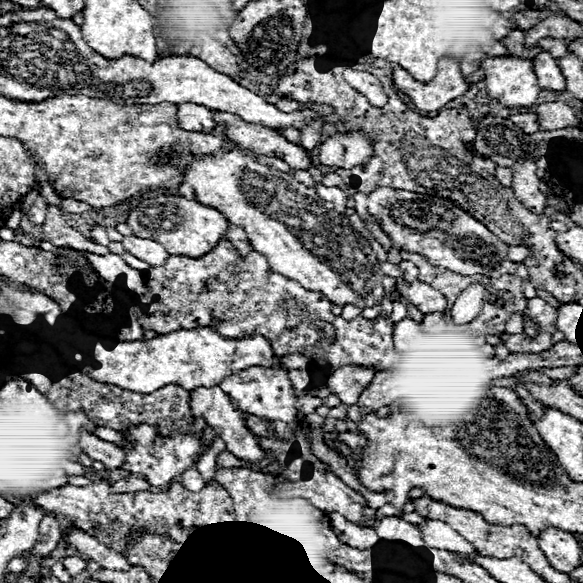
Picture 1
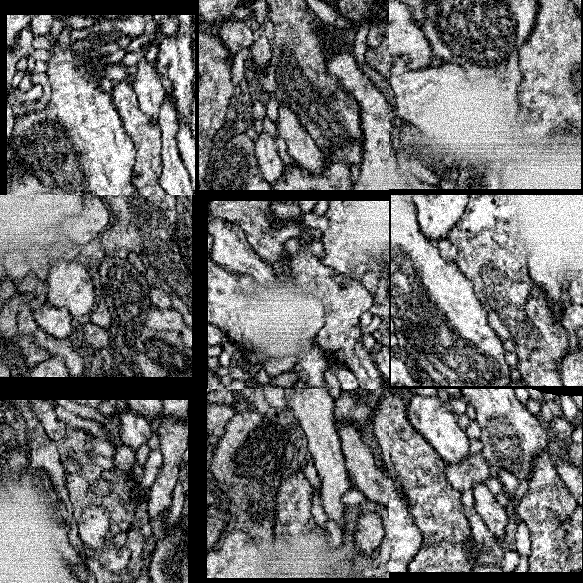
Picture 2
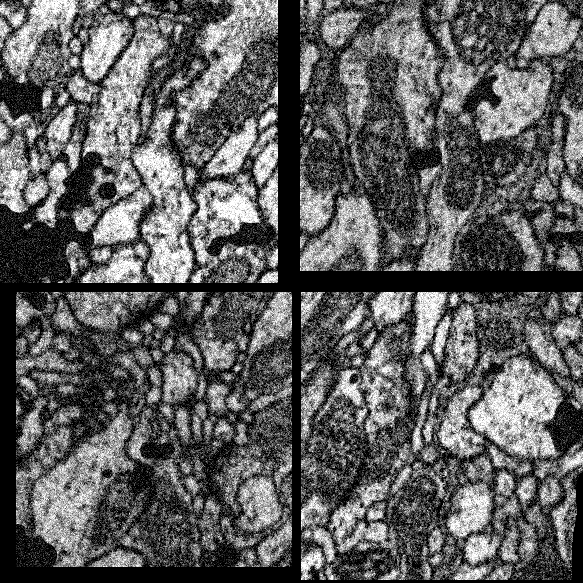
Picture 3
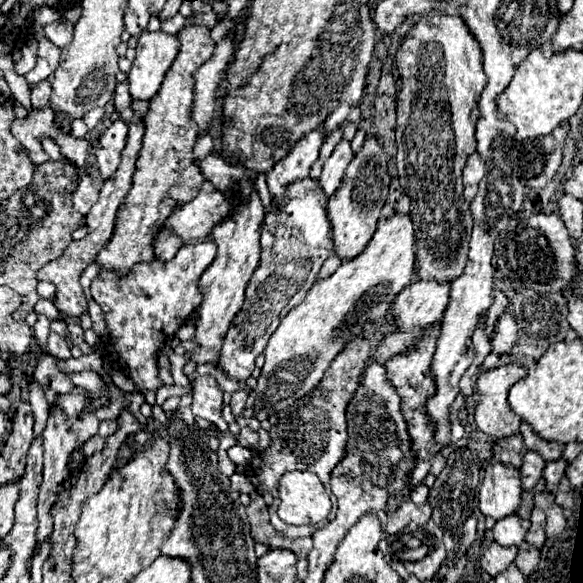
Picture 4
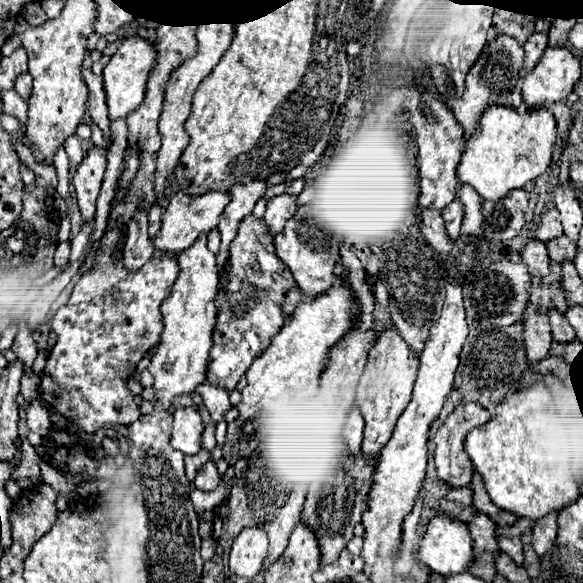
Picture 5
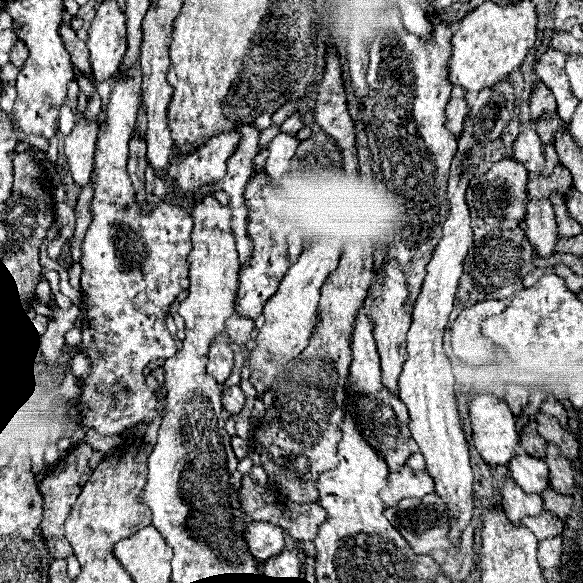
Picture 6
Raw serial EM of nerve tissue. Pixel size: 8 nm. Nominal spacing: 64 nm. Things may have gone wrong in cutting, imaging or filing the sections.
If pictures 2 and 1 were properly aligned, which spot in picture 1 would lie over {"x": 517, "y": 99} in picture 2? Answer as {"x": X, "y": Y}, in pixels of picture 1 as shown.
{"x": 112, "y": 102}

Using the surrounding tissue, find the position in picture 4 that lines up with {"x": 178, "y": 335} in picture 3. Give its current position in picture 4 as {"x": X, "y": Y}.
{"x": 201, "y": 349}

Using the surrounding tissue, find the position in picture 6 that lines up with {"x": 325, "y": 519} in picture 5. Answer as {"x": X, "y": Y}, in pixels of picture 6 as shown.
{"x": 376, "y": 440}

